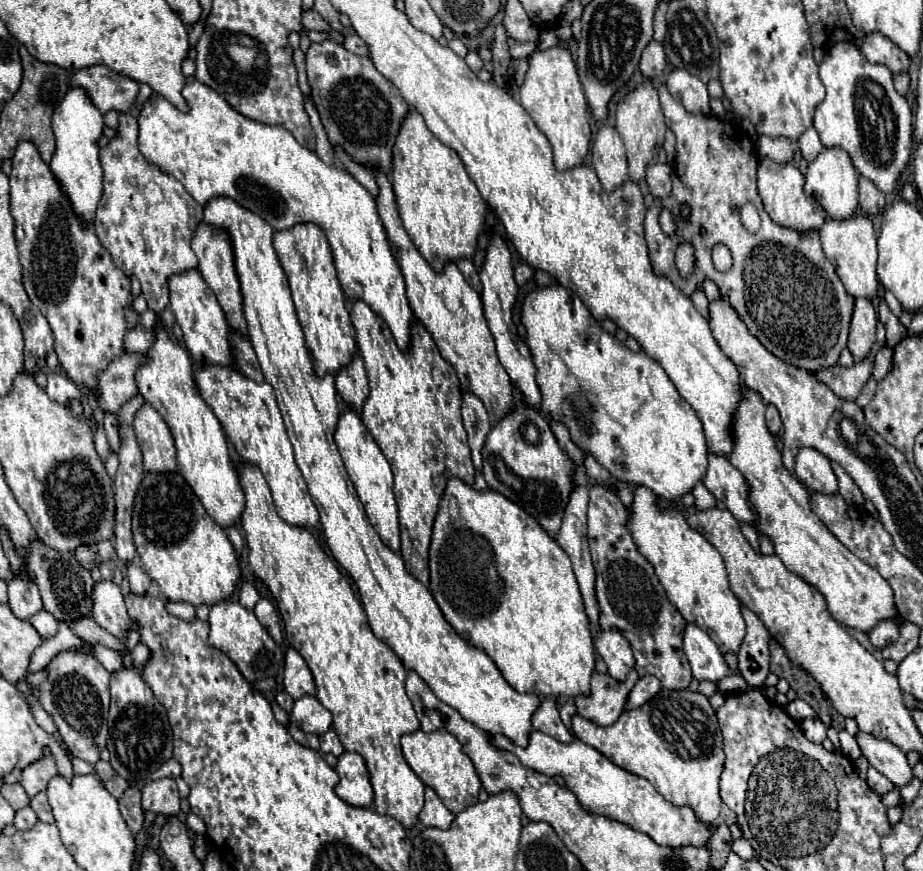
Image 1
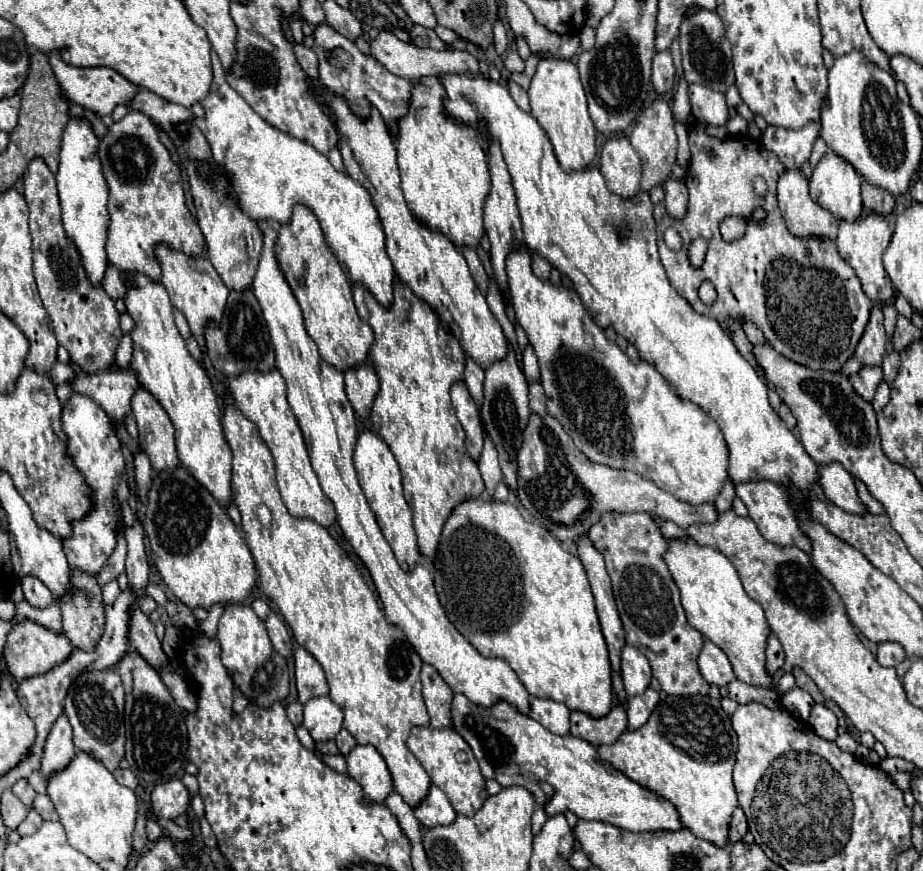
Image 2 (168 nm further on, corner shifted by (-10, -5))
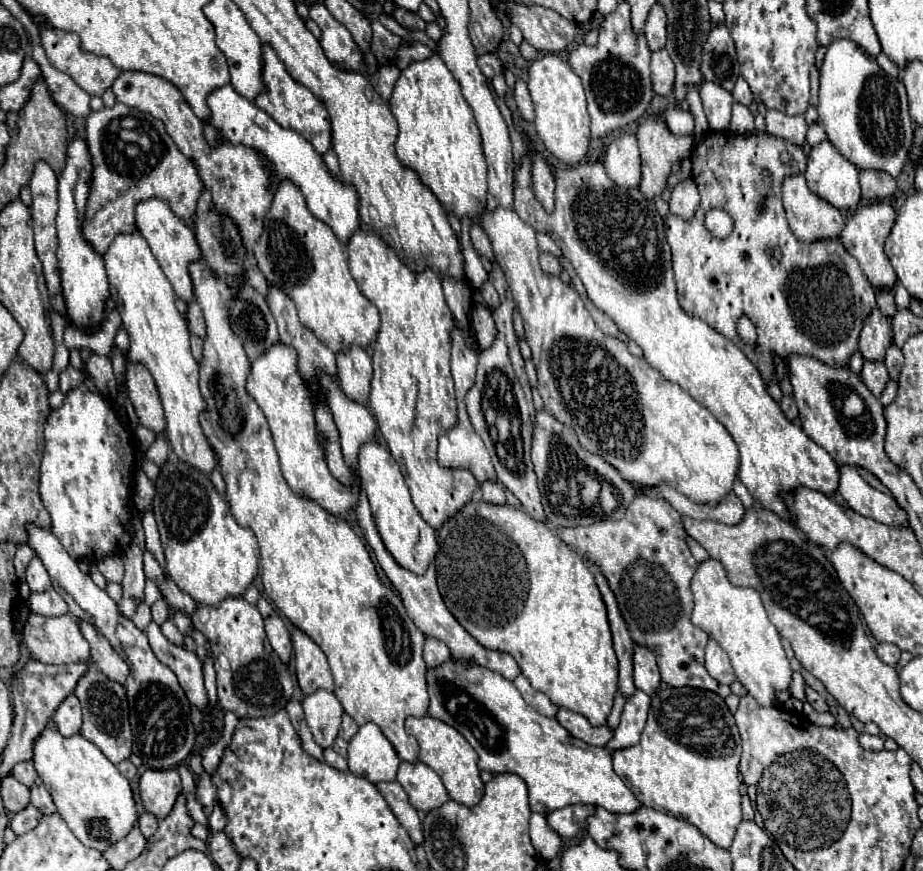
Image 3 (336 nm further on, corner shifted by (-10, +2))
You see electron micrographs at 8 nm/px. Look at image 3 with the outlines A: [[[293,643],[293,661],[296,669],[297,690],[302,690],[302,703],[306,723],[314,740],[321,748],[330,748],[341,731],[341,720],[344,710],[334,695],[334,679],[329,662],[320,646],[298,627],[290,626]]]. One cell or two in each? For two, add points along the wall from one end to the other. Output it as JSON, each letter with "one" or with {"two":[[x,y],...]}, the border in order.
{"A":{"two":[[332,691],[321,688],[302,696]]}}

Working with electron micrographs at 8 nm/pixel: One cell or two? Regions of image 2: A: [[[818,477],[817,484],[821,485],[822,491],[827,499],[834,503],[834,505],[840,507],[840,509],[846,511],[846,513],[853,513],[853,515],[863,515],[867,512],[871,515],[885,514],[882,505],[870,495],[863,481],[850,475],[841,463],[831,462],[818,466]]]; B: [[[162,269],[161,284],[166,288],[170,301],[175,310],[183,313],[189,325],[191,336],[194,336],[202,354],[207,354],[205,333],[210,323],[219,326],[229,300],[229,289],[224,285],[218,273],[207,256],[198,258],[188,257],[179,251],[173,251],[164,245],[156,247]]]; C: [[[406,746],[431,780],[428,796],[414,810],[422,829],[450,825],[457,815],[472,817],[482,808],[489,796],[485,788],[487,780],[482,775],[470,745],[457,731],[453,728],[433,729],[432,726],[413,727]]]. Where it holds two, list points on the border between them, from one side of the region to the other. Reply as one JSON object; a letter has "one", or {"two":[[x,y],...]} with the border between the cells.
{"A":{"two":[[853,477],[853,485],[858,500],[867,511]]},"B":"one","C":{"two":[[431,785],[435,784],[446,795],[457,814]]}}

